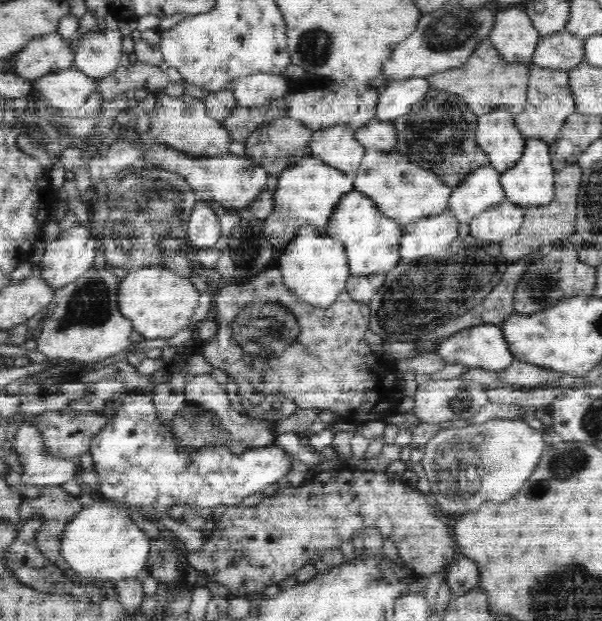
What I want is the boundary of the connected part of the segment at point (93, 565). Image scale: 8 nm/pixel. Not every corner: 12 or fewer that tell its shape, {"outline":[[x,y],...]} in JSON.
{"outline":[[108,504],[63,530],[62,559],[82,578],[141,578],[152,547]]}

